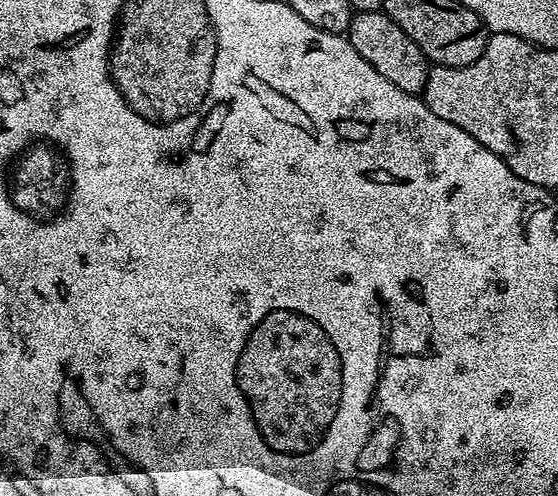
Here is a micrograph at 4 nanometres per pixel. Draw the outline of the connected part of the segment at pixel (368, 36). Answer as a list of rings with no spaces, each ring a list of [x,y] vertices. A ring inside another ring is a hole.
[[[383,10],[355,13],[346,35],[354,50],[358,50],[358,54],[362,54],[362,58],[366,58],[366,62],[370,62],[370,66],[374,66],[374,70],[386,78],[386,82],[394,82],[398,90],[423,93],[430,61],[422,54],[422,50],[418,50],[406,30],[402,30],[402,26],[398,26],[398,22],[394,22]]]

